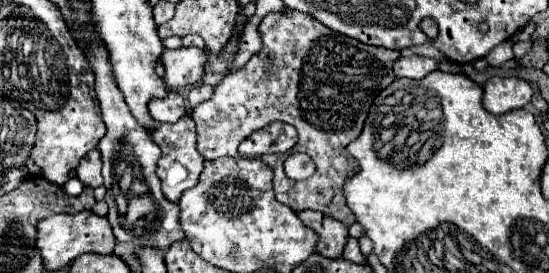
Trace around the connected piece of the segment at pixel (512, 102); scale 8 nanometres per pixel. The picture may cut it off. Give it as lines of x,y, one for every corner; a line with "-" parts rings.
499,76
489,78
483,86
483,92
483,108
495,116
523,108
533,96
533,88
525,80

